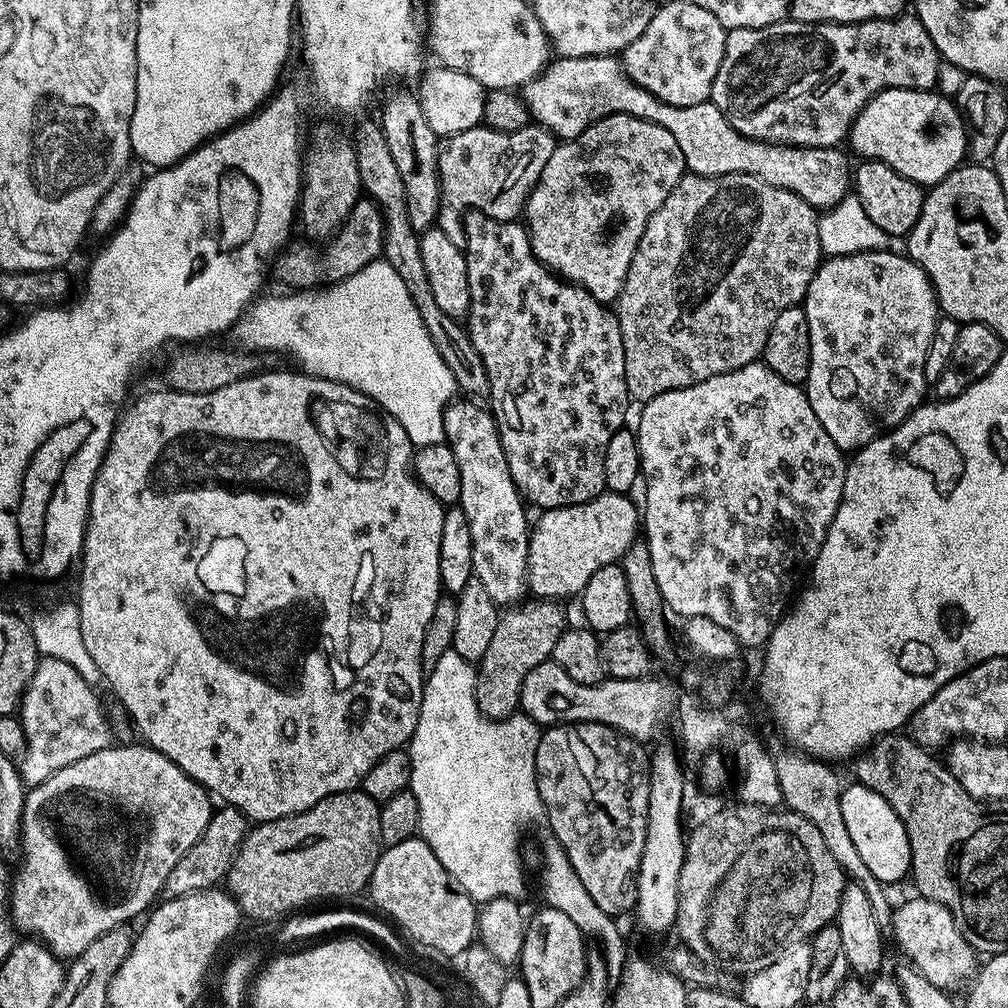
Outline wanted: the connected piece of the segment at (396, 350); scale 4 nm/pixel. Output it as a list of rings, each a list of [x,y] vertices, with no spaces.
[[[381,258],[362,266],[358,274],[350,274],[350,278],[335,281],[331,286],[319,290],[296,290],[288,295],[292,296],[265,295],[240,317],[234,335],[240,339],[241,349],[277,354],[285,352],[301,364],[297,365],[307,375],[349,384],[370,397],[373,405],[383,409],[395,423],[402,426],[402,430],[406,430],[413,445],[445,443],[444,409],[458,392],[454,374],[450,374],[446,362],[442,362],[442,354],[438,354],[430,334],[426,334],[426,326],[422,326],[422,318],[394,266]]]

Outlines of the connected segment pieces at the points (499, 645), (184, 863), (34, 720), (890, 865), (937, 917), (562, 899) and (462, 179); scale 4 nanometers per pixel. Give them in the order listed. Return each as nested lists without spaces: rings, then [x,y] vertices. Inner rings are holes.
[[[528,598],[501,615],[494,638],[490,638],[490,646],[476,668],[478,710],[489,720],[505,720],[519,709],[526,674],[551,657],[554,642],[564,633],[566,621],[560,608],[555,600]]]
[[[231,806],[217,807],[206,830],[202,830],[202,838],[198,838],[198,842],[194,842],[194,846],[190,846],[190,850],[186,850],[182,858],[178,858],[174,870],[170,870],[170,878],[162,893],[163,899],[173,900],[182,898],[182,894],[217,887],[232,869],[236,855],[240,853],[240,847],[248,837],[249,831],[250,821],[240,809]]]
[[[45,656],[36,665],[34,678],[30,678],[18,709],[18,719],[25,732],[25,748],[19,757],[18,767],[25,785],[35,786],[46,782],[50,774],[58,774],[58,770],[71,766],[73,762],[87,758],[90,754],[98,754],[98,750],[113,743],[112,724],[108,721],[99,698],[96,697],[96,691],[93,685],[85,682],[82,674],[78,674],[78,670],[74,670],[74,666],[66,666],[66,662],[58,658]]]
[[[852,782],[843,789],[841,794],[842,818],[845,819],[846,829],[850,839],[857,846],[858,855],[866,862],[866,868],[885,886],[896,884],[900,879],[909,875],[912,867],[910,842],[906,834],[906,826],[894,814],[890,802],[882,794],[870,790],[866,785]]]
[[[919,894],[913,897],[913,900],[906,901],[901,908],[899,905],[892,913],[891,927],[896,928],[896,944],[904,951],[903,959],[926,974],[934,986],[945,990],[963,989],[978,971],[976,949],[970,946],[970,942],[966,942],[946,906]]]
[[[549,839],[548,845],[544,848],[544,900],[547,907],[554,910],[562,910],[562,914],[570,917],[570,922],[578,926],[578,930],[583,932],[585,937],[597,940],[599,951],[604,953],[604,961],[608,967],[609,977],[619,977],[624,969],[626,955],[624,956],[624,936],[620,933],[620,928],[613,917],[606,914],[606,910],[598,910],[594,906],[594,898],[582,886],[578,874],[574,874],[574,868],[570,866],[570,860],[566,858],[566,852],[556,840]]]
[[[487,126],[462,130],[440,144],[440,218],[438,227],[454,246],[464,248],[464,214],[475,210],[495,220],[516,220],[538,182],[558,140],[539,126],[513,132],[499,132]]]

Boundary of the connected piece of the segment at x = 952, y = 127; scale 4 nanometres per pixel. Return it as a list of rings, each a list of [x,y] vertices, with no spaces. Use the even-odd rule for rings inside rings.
[[[887,88],[870,98],[857,114],[850,129],[851,144],[857,157],[881,160],[914,183],[931,186],[965,163],[970,133],[959,108],[939,91]]]

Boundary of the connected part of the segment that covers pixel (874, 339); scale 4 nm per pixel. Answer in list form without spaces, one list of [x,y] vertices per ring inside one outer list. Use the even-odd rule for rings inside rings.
[[[893,250],[879,252],[855,252],[849,256],[830,256],[821,263],[820,269],[810,278],[810,286],[804,295],[802,305],[806,314],[806,323],[810,326],[810,370],[806,381],[806,391],[810,410],[818,414],[818,422],[822,422],[822,430],[834,438],[834,442],[845,454],[855,453],[865,448],[877,436],[897,428],[904,419],[921,404],[925,403],[924,391],[929,391],[930,385],[926,382],[926,350],[930,350],[930,338],[934,338],[934,326],[942,313],[936,303],[936,291],[928,275],[923,272],[919,264],[915,264],[906,254],[900,256]]]

